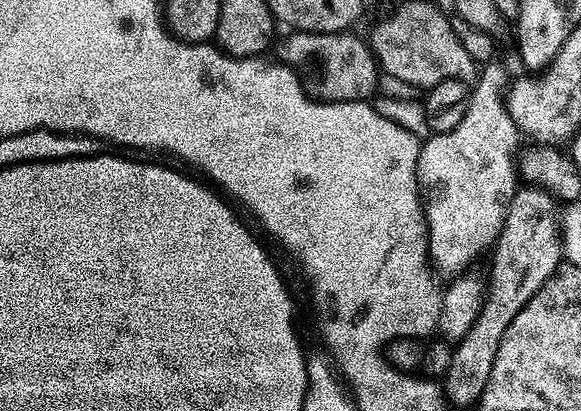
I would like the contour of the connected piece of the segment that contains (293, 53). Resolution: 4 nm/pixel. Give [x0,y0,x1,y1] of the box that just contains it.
[275,31,382,102]

